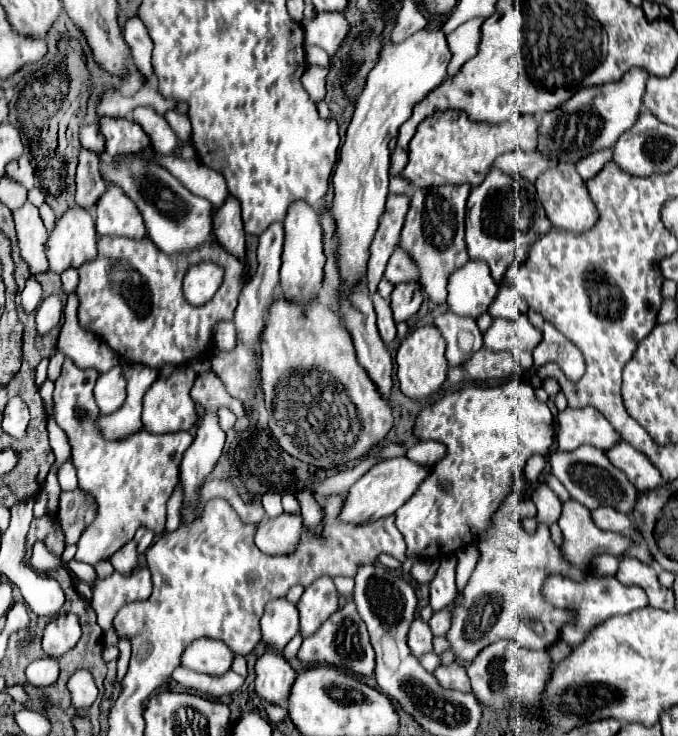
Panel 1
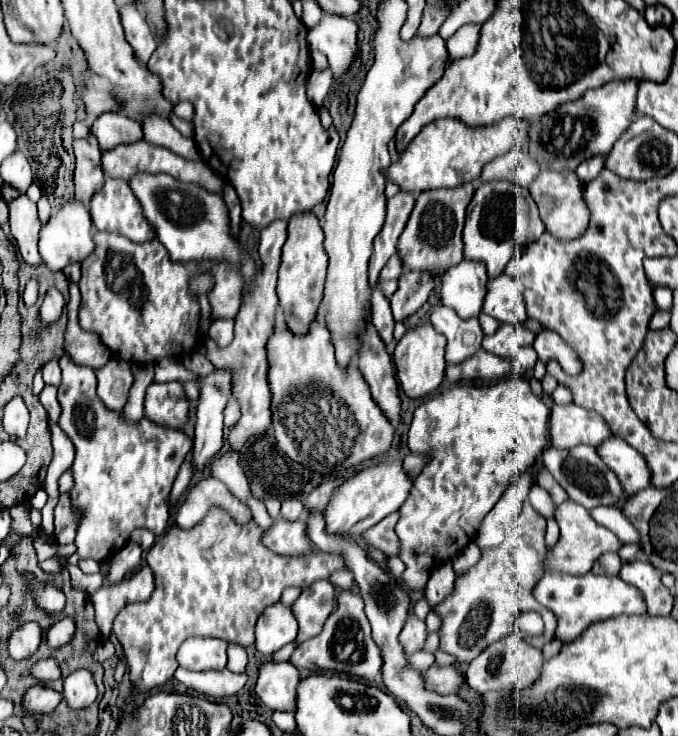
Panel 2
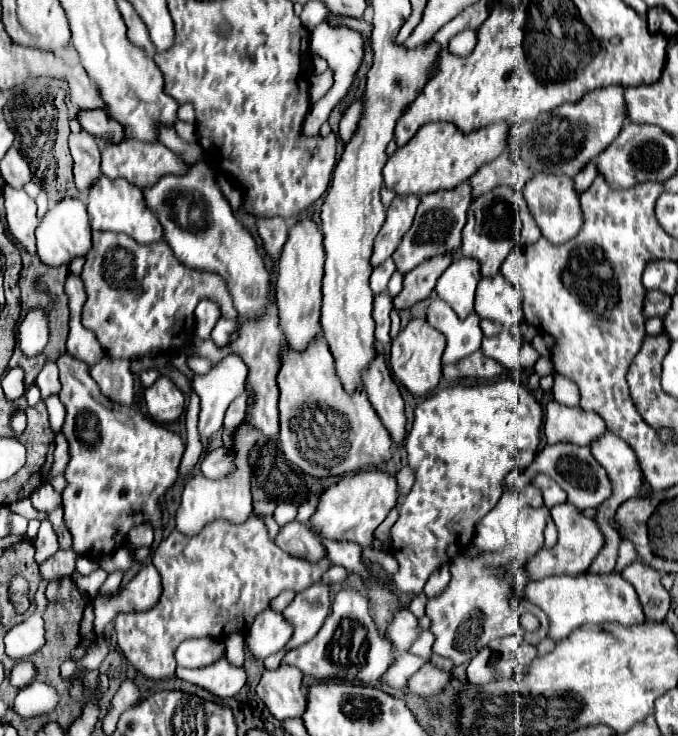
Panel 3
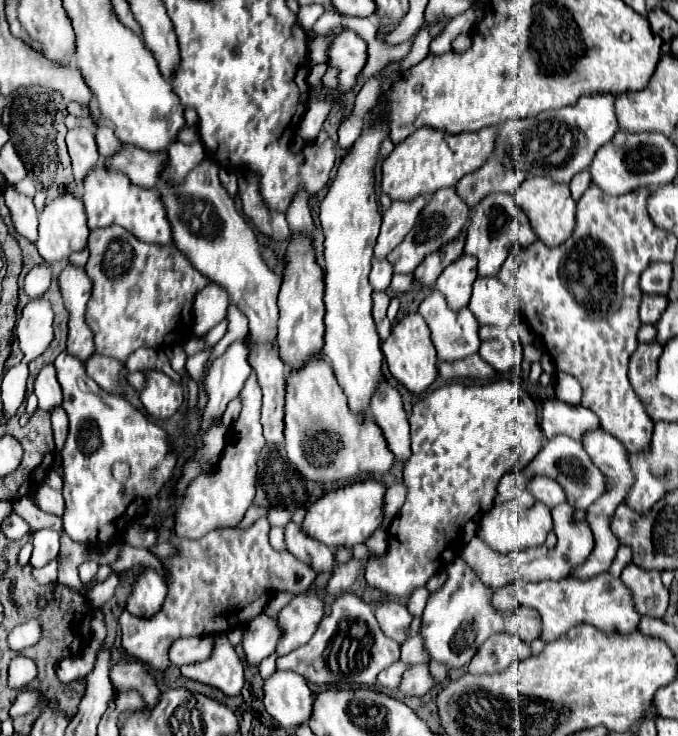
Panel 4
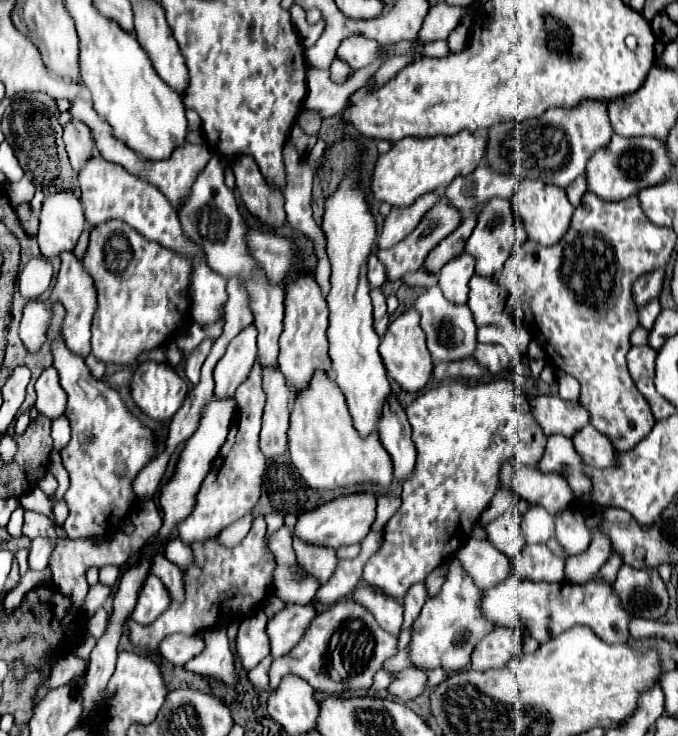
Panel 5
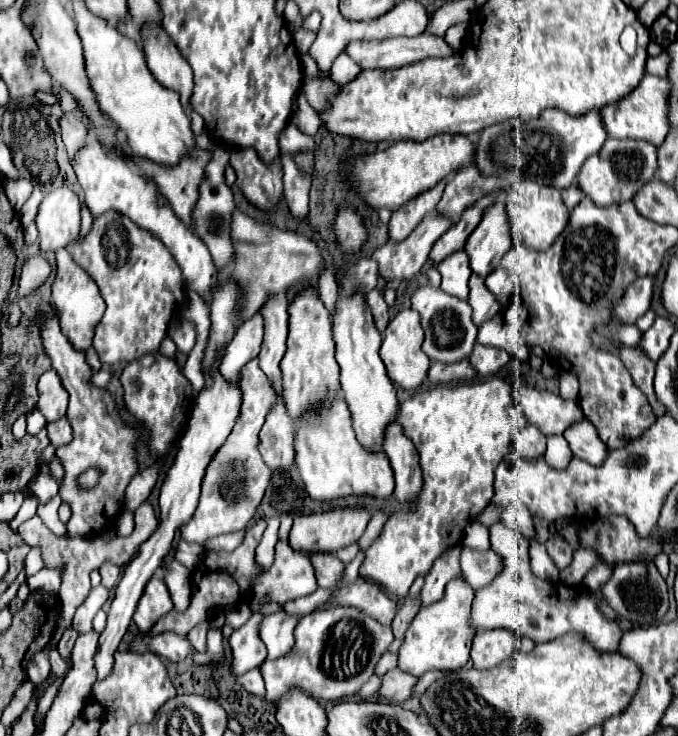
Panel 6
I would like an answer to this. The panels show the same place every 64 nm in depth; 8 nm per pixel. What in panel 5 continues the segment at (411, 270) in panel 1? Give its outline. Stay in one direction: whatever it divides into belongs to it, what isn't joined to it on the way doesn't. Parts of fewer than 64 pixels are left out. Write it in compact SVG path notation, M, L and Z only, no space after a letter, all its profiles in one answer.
M372 254L368 260L370 260L370 262L368 262L368 278L370 278L370 286L372 286L372 288L380 288L380 286L388 280L386 268L384 268L384 264L378 260L376 254Z

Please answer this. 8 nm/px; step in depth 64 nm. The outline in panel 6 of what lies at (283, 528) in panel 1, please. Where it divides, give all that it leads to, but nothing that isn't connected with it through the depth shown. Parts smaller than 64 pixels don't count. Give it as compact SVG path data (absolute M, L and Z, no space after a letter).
M304 552L304 554L310 558L310 562L314 566L318 586L332 588L340 580L344 564L334 554L328 554L328 552L320 552L320 554L316 554L316 552Z

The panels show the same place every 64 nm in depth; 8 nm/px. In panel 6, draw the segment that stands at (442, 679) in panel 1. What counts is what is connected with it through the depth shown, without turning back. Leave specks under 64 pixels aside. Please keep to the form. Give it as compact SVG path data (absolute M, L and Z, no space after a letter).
M390 670L382 676L382 686L378 692L388 700L404 702L412 696L416 682L418 682L418 676L412 676L402 670Z

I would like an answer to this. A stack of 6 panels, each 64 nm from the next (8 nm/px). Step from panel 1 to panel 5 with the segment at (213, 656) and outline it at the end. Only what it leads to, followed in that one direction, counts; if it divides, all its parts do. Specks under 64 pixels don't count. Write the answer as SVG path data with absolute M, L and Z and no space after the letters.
M174 634L164 638L160 644L160 654L174 666L184 666L188 660L196 658L198 654L204 652L204 640L196 636L184 636L184 634Z

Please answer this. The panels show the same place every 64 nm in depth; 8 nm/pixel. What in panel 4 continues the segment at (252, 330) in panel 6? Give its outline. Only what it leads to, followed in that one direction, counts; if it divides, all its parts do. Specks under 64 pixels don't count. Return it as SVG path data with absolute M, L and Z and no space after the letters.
M246 338L234 342L222 356L214 360L206 378L202 380L206 394L206 408L202 414L202 430L208 430L214 422L220 422L230 400L238 398L248 380L252 368L248 364Z

